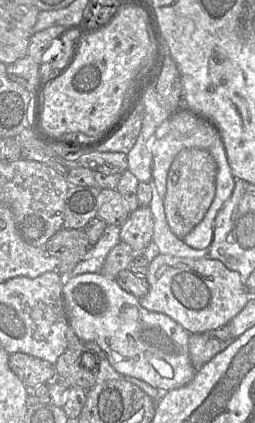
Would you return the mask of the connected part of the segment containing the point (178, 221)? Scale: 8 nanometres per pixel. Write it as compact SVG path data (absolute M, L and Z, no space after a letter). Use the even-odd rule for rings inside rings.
M186 148L174 158L168 172L164 207L168 225L177 238L182 240L206 215L215 196L216 175L216 163L207 150Z

